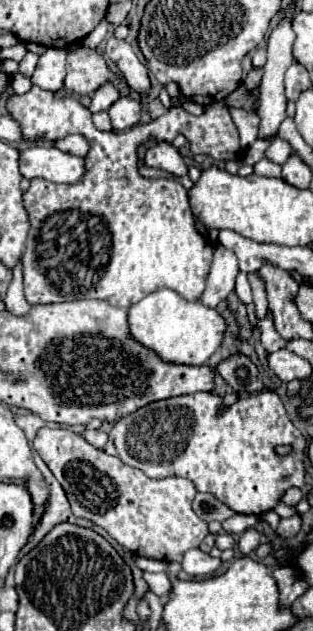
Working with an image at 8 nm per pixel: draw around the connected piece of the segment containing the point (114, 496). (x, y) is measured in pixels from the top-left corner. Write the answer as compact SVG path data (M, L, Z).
M62 427L40 429L32 447L64 487L72 513L102 527L134 555L180 563L182 555L198 547L208 535L208 523L198 519L192 511L192 499L196 495L192 481L184 477L150 479L140 469L106 455L102 449L92 447L82 435Z

